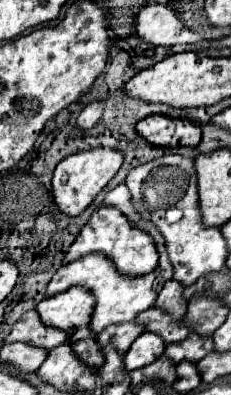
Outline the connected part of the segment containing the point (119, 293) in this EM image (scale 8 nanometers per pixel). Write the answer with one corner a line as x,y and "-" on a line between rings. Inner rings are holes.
133,211
133,225
145,233
149,233
153,239
157,239
157,247
159,247
159,267
149,273
149,275
143,275
143,277
137,277
137,279
129,279
129,277
123,277
121,273
115,271
115,267
103,257
103,255
85,255
69,265
63,265
55,275
53,279
49,281
47,285
47,295
57,295
73,285
81,285
85,287
93,297
95,297
95,311
91,315
91,323
89,323
89,329
93,335
99,335
103,329
107,329
109,325
121,325
121,323
129,323
135,319
137,313
141,311
147,311
155,305
155,299
159,295
159,291
163,289
165,281
169,281
173,277
173,267
169,265
169,257
165,253
165,241
161,237
161,233
157,233
155,225
149,225
147,221
143,221
141,217
137,217
137,213

